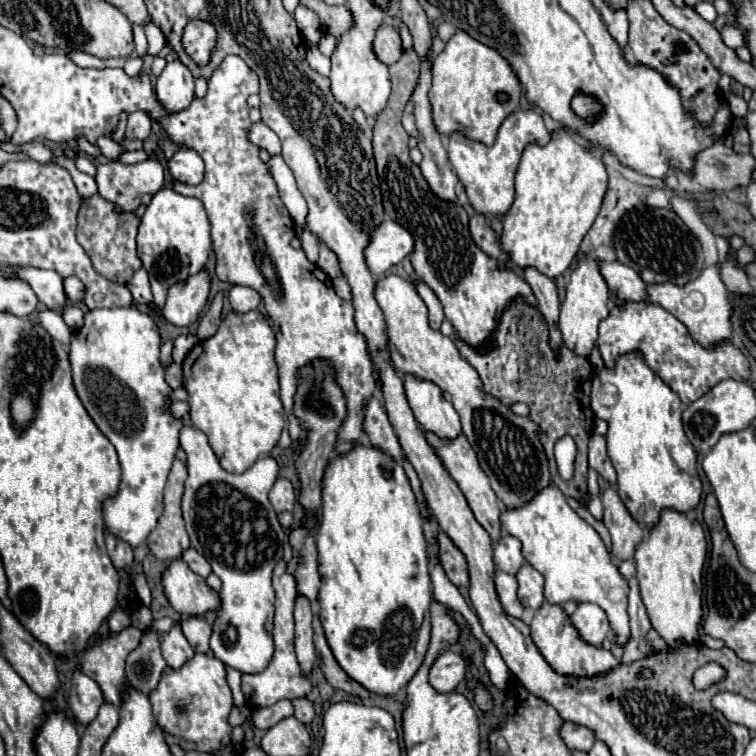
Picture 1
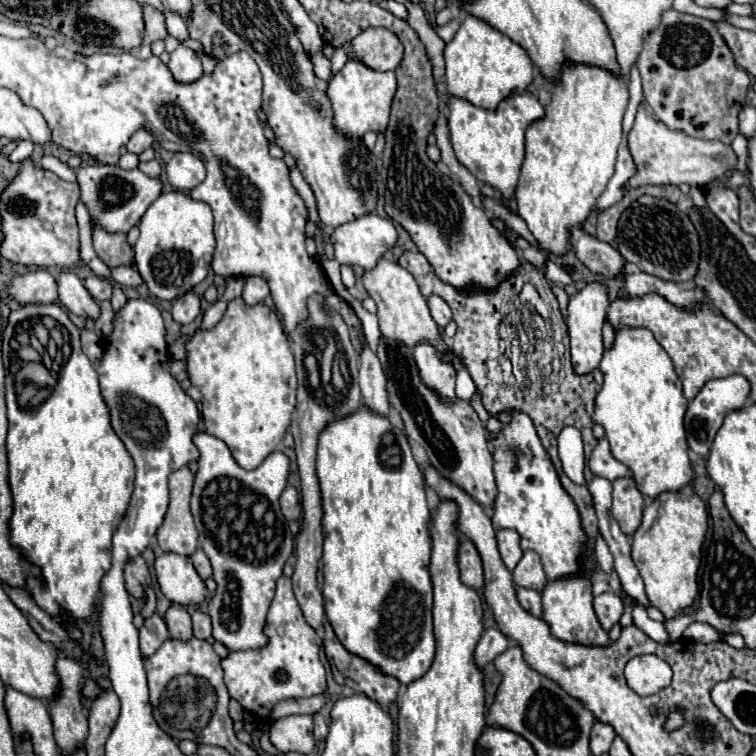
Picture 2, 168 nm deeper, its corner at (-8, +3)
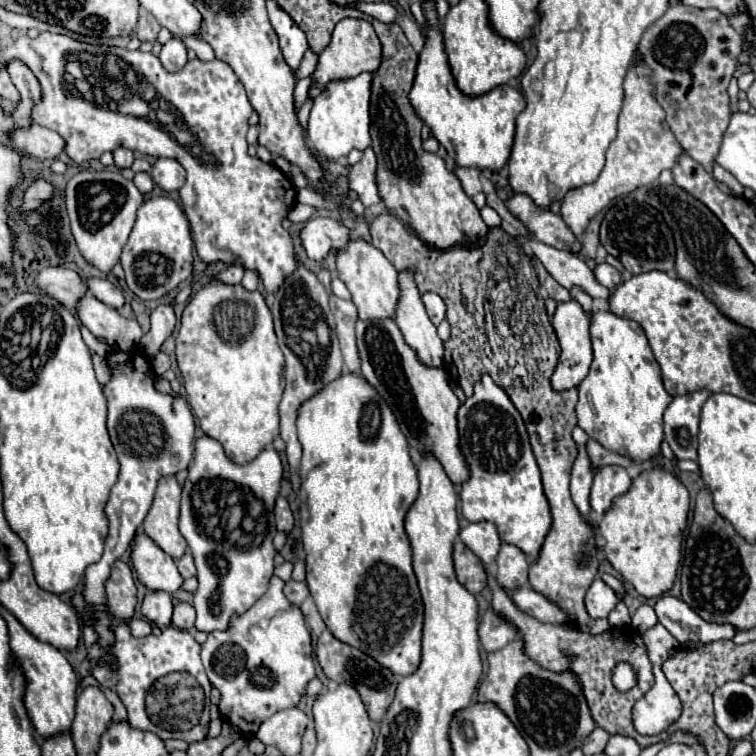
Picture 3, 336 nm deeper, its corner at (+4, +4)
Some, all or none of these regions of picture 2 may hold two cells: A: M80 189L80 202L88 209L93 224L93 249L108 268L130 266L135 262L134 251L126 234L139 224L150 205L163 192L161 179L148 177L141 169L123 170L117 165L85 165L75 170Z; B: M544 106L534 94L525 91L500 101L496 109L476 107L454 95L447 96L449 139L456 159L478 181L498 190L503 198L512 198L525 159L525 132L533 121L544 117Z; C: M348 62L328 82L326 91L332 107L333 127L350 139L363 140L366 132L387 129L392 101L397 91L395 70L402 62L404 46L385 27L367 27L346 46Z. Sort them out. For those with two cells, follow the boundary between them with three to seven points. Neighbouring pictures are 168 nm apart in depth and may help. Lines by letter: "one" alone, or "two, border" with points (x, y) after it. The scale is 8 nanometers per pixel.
A: two, border (93, 226), (98, 226), (108, 233), (125, 234)
B: one
C: two, border (348, 58), (355, 58), (374, 70), (394, 70)

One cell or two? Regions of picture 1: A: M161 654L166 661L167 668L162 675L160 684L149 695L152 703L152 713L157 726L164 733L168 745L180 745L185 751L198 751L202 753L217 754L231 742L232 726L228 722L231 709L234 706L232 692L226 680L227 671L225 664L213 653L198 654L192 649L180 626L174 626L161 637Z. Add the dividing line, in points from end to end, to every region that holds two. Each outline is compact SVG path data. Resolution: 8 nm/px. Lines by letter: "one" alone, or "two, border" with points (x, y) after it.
A: two, border (195, 653), (190, 660), (186, 661), (178, 669), (167, 667)

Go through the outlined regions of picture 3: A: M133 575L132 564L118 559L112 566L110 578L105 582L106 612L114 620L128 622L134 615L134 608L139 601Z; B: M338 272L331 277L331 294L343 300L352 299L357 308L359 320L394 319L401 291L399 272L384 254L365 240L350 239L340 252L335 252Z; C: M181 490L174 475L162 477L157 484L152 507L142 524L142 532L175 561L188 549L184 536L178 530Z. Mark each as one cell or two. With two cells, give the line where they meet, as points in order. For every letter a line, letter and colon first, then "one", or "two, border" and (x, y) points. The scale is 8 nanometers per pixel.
A: one
B: two, border (335, 275), (347, 288), (351, 298)
C: one

